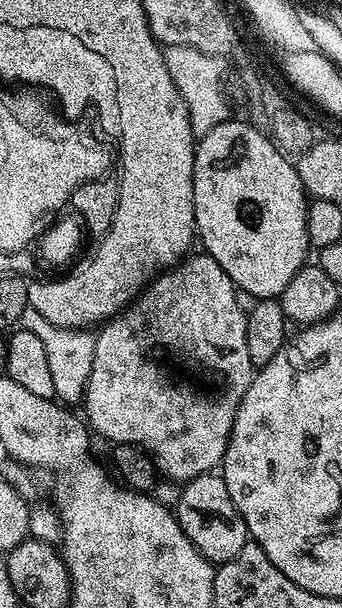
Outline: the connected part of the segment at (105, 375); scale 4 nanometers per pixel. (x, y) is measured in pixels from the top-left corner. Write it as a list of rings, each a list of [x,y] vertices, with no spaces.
[[[192,254],[176,263],[174,267],[164,271],[162,275],[156,275],[115,318],[108,319],[98,328],[93,349],[93,369],[89,373],[87,394],[84,395],[81,404],[85,422],[96,436],[99,434],[101,438],[108,439],[111,445],[128,443],[142,449],[149,456],[156,472],[162,478],[164,475],[167,479],[176,479],[176,484],[179,485],[198,475],[214,472],[222,464],[227,442],[233,429],[235,410],[241,405],[241,397],[245,397],[245,389],[249,389],[253,374],[253,368],[249,361],[249,341],[245,341],[247,311],[241,305],[237,305],[235,282],[231,280],[229,273],[225,273],[225,269],[221,269],[221,265],[217,265],[217,261],[213,261],[211,255],[198,254]]]

